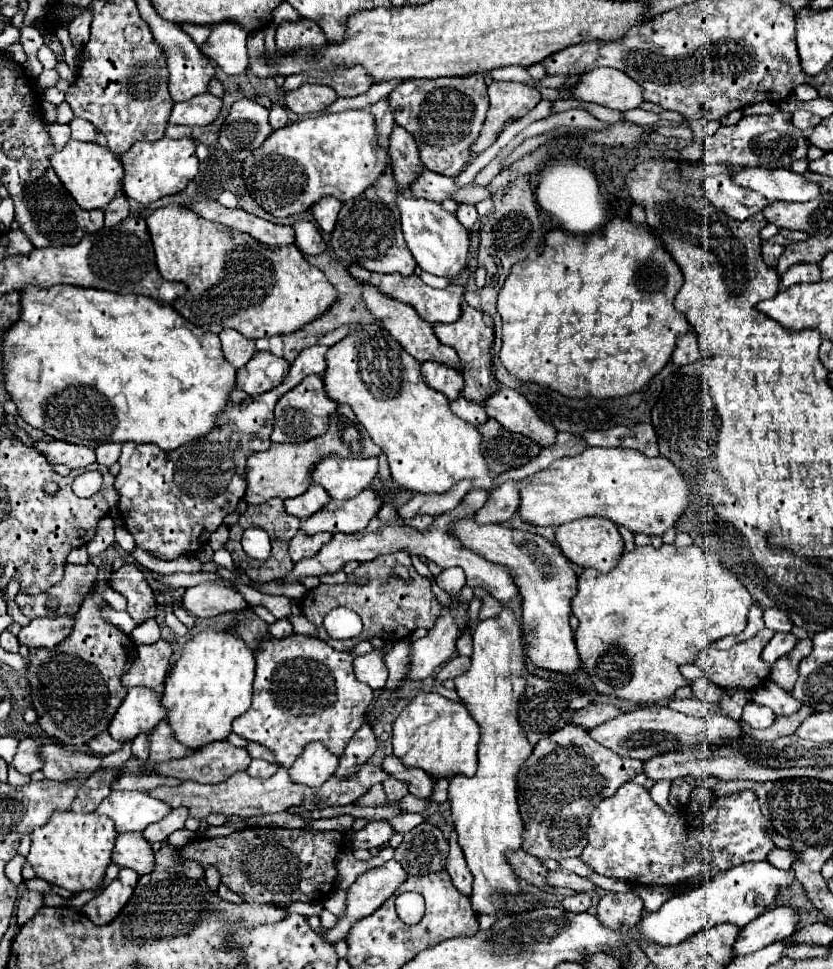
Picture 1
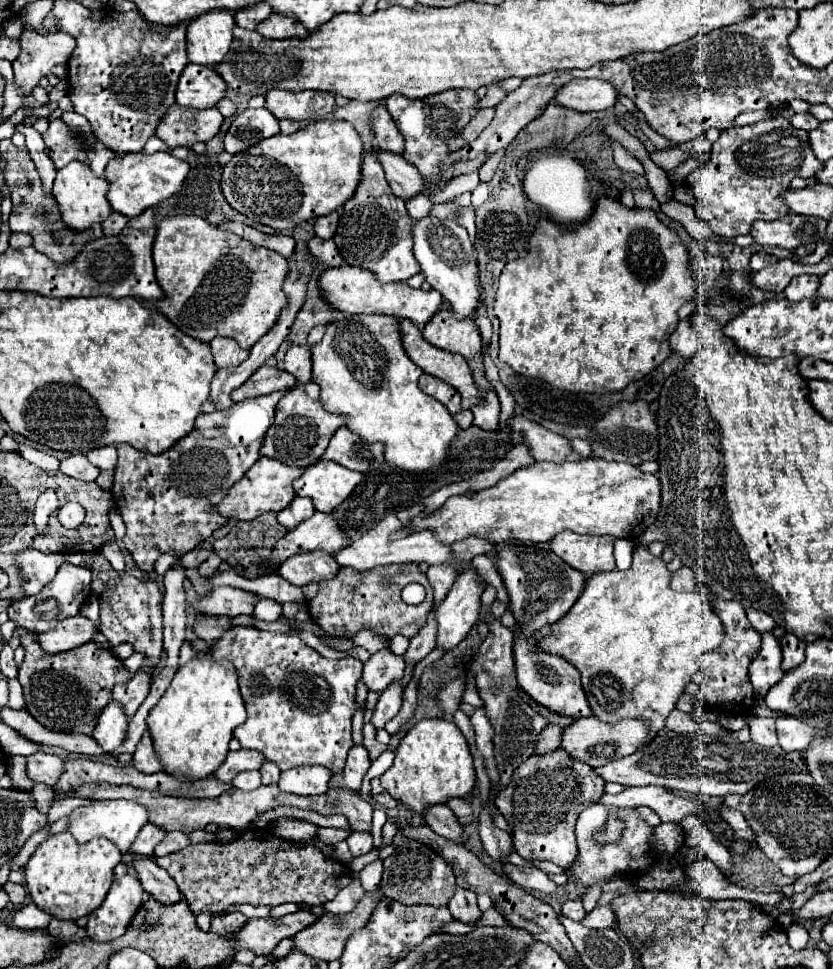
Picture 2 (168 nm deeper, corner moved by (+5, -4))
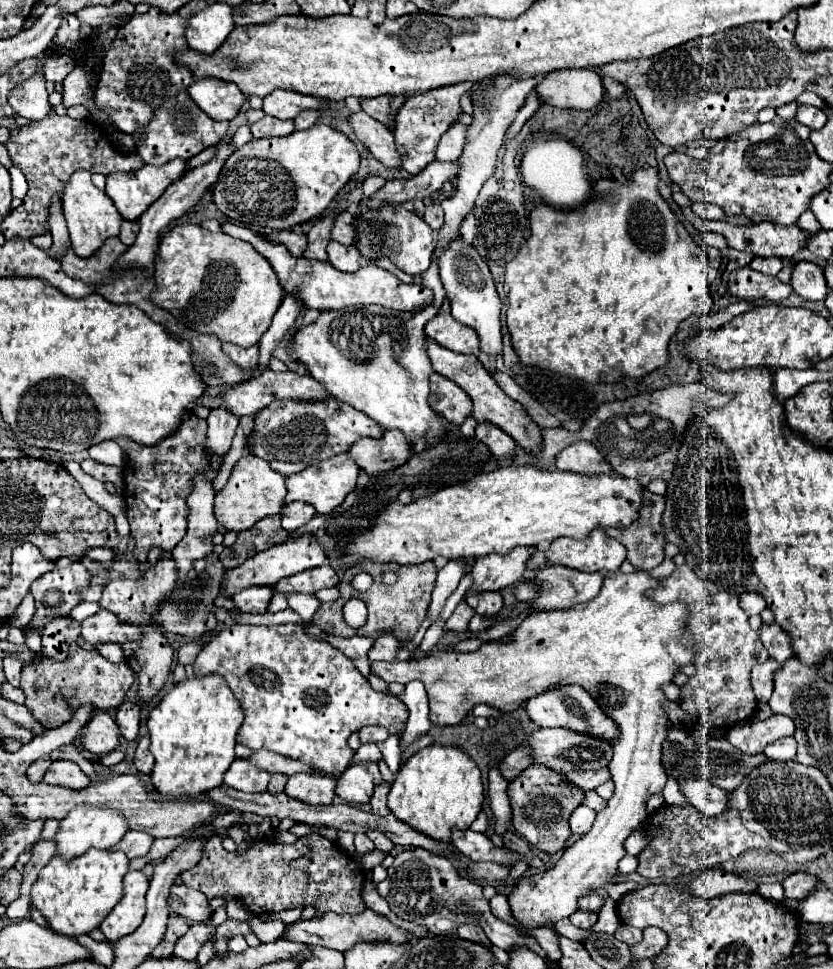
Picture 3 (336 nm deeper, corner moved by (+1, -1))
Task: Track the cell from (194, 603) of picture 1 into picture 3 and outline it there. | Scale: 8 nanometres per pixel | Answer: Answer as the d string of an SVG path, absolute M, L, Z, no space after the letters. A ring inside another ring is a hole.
M250 586L246 590L240 590L232 596L232 602L240 612L252 612L252 614L264 614L266 606L272 598L272 590L268 586Z

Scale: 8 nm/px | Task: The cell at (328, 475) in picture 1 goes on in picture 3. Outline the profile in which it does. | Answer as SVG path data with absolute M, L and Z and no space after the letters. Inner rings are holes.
M336 454L334 458L328 458L326 462L320 462L318 466L310 466L298 474L288 476L286 478L286 488L288 488L286 502L300 500L300 502L312 504L318 514L332 512L354 490L358 474L360 474L360 468L356 466L356 462L348 454Z

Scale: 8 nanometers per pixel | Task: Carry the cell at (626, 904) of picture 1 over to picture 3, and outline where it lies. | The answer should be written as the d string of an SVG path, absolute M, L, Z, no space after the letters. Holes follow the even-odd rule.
M574 912L570 916L570 922L578 928L584 928L584 930L590 930L598 920L598 914L592 914L592 912Z

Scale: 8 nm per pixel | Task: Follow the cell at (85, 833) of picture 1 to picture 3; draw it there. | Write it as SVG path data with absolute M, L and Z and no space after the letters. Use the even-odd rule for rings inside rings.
M90 848L86 854L70 858L70 860L56 854L40 870L38 880L32 886L32 906L42 912L42 916L48 920L48 924L54 932L64 934L64 936L88 934L90 930L98 928L102 916L106 916L120 902L120 898L122 898L122 878L124 878L126 872L128 872L128 858L126 858L126 854L116 852L116 850Z

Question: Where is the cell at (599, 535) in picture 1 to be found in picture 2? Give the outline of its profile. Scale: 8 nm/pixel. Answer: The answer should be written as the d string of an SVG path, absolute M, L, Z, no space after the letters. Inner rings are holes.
M562 531L550 541L550 549L564 559L570 567L594 575L600 571L616 569L614 563L614 537L602 535L578 535L572 531Z

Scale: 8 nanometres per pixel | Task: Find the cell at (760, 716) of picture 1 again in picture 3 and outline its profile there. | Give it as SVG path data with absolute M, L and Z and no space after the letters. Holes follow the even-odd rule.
M780 738L772 744L768 744L764 748L764 752L772 760L782 760L782 762L792 760L796 756L796 742L794 742L794 738Z

